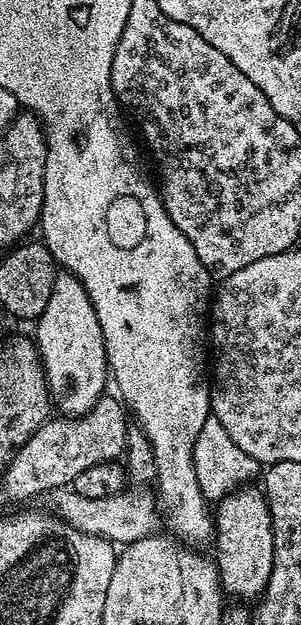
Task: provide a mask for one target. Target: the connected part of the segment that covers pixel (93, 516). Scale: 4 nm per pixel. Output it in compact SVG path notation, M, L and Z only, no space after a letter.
M61 489L51 492L51 510L59 515L63 522L82 533L100 535L109 539L114 545L127 545L145 539L147 535L157 534L162 527L162 515L158 510L158 499L148 489L125 489L114 497L82 497L71 489Z

